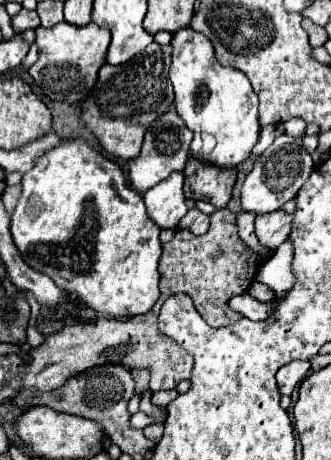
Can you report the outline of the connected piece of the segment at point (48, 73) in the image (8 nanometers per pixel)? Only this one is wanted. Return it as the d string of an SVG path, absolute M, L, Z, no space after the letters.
M61 21L49 29L37 27L35 43L39 47L39 61L29 69L29 75L51 101L79 103L87 97L87 93L93 89L97 81L97 71L105 63L109 41L109 29L97 27L95 23L75 27Z

